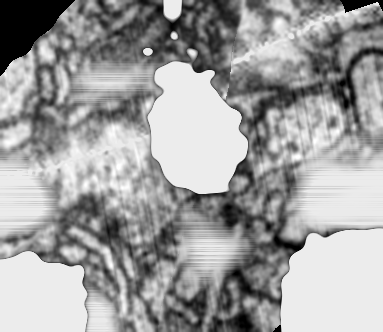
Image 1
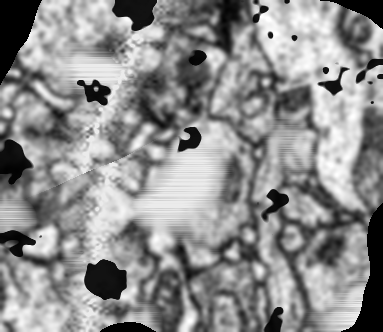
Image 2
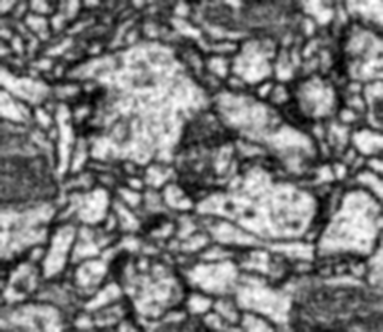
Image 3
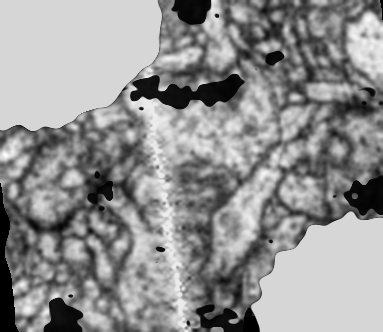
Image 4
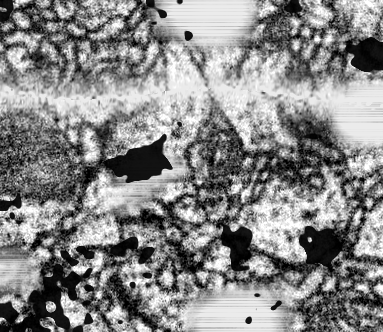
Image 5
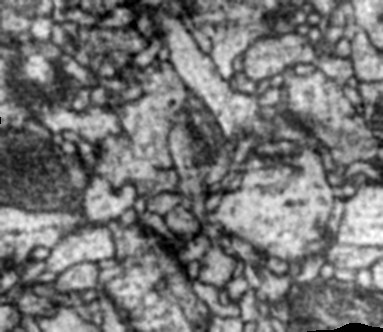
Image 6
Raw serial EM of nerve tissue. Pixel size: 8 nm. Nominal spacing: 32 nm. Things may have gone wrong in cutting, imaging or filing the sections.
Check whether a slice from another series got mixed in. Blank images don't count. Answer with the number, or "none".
2

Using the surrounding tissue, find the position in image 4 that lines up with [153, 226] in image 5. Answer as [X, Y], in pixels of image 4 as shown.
[121, 156]

